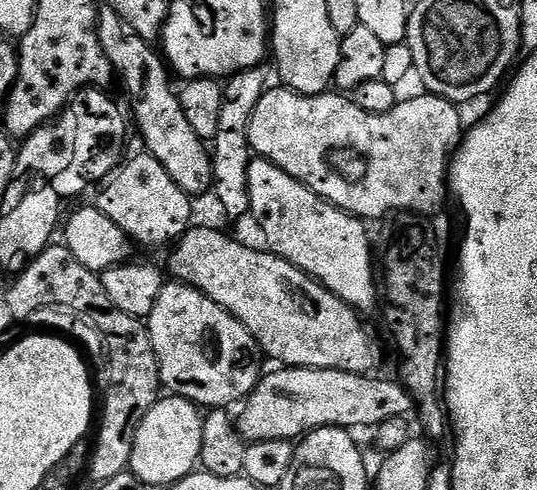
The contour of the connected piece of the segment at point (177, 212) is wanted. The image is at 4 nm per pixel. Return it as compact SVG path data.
M139 152L118 170L118 175L98 194L96 205L135 243L142 246L166 246L178 241L187 230L190 222L191 195L183 192L164 172L164 168L151 154Z

